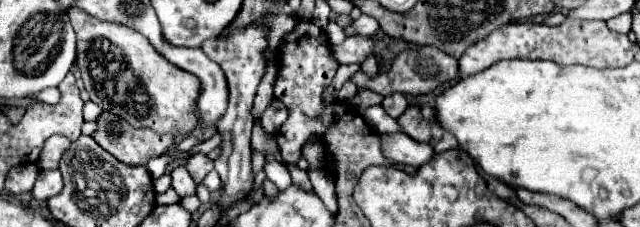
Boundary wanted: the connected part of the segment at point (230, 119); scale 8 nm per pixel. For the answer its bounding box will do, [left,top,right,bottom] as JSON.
[202,23,268,207]

